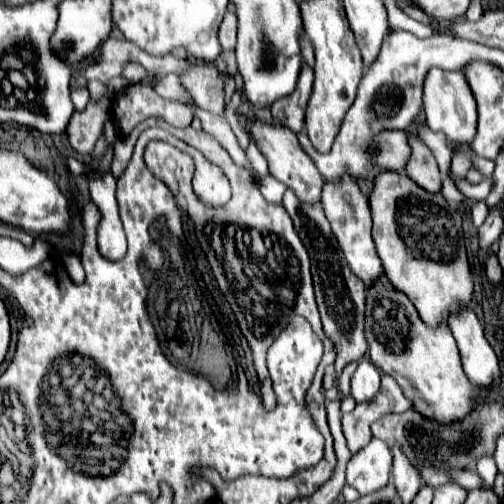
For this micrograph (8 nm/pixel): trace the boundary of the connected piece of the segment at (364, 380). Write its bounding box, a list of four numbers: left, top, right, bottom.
[351,361,379,403]

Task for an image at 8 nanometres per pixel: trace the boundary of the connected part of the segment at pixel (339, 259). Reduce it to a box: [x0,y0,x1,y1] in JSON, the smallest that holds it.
[283,193,367,373]

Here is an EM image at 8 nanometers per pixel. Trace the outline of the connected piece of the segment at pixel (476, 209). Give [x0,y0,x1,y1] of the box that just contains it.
[471,201,489,227]

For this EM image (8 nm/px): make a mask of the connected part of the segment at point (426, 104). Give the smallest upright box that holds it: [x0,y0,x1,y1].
[423,67,477,143]

